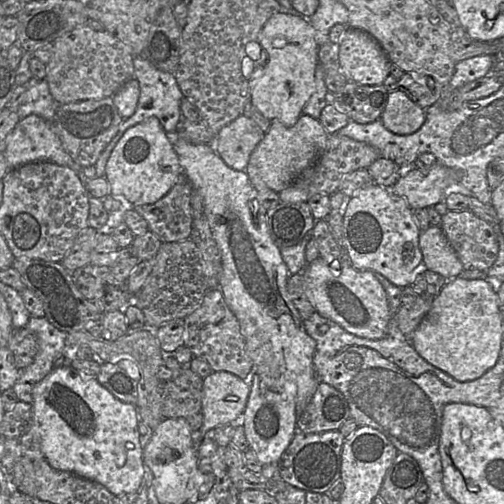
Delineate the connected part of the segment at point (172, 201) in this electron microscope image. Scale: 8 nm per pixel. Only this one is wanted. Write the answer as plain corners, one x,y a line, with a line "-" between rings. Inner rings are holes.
183,173
175,185
157,202
134,205
152,232
162,243
179,242
190,238
192,229
193,189

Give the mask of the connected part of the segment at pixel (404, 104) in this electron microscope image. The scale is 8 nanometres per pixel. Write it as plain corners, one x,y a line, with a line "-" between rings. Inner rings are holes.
390,92
380,117
389,131
408,135
418,131
426,120
426,110
414,103
404,92

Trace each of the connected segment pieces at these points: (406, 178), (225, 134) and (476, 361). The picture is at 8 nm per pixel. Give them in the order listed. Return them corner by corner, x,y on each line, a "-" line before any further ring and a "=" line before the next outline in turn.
438,162
429,169
413,167
403,171
390,189
403,197
412,209
434,206
452,192
475,196
459,183
458,172
=
240,115
214,136
212,145
227,166
245,172
250,155
264,134
252,120
=
456,277
448,280
431,309
409,338
417,353
457,381
481,377
497,362
503,340
497,287
485,279

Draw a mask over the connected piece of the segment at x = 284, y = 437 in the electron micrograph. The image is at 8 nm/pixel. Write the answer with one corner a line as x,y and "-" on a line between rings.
253,371
244,381
249,385
250,393
245,410
236,423
243,427
249,449
255,453
259,462
262,465
277,464
297,433
296,383
285,381
282,391
267,390
263,393
259,388
259,377

